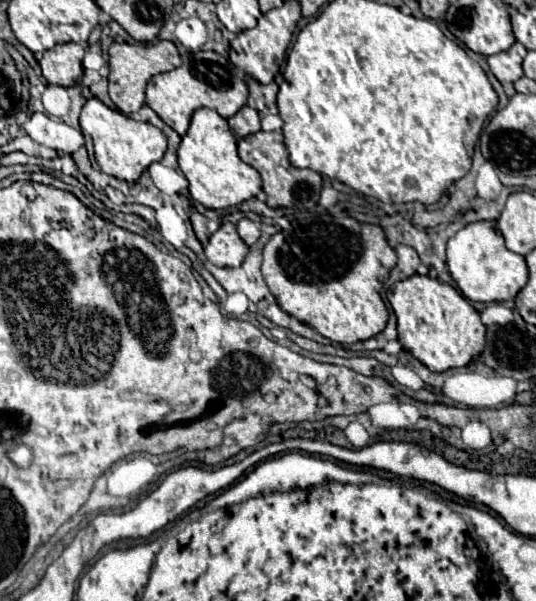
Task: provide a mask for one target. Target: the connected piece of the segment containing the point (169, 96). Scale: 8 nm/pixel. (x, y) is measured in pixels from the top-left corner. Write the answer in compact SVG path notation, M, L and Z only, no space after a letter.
M194 52L180 68L152 76L146 88L146 104L180 136L186 134L194 110L212 108L222 118L230 118L246 104L246 100L246 82L236 74L236 66L216 52Z

